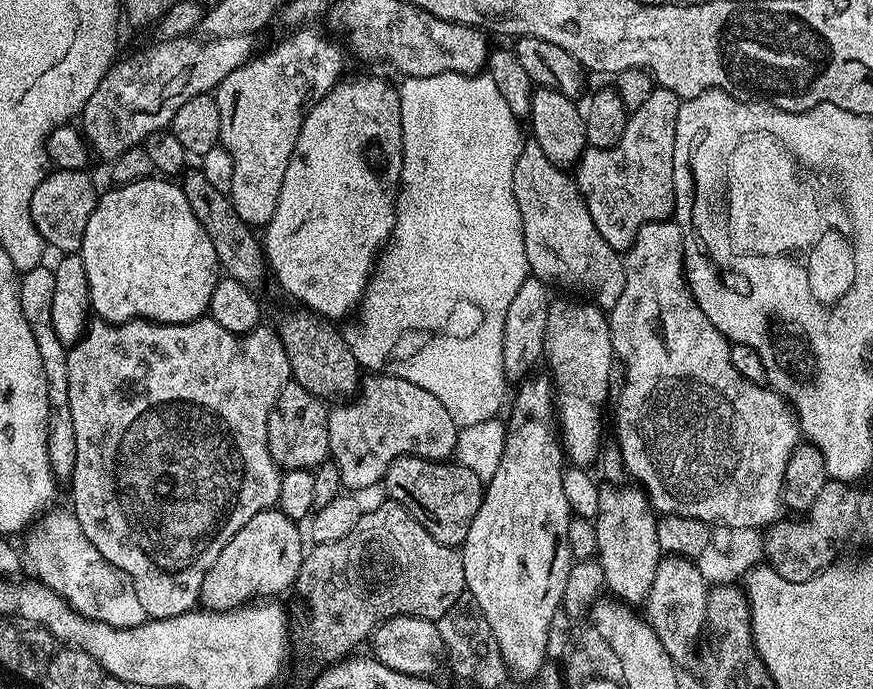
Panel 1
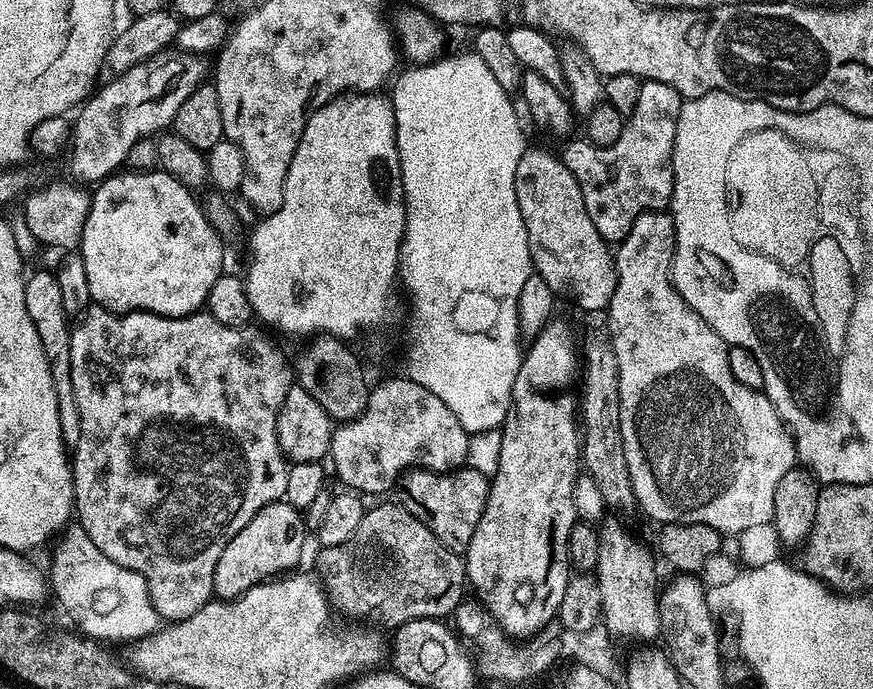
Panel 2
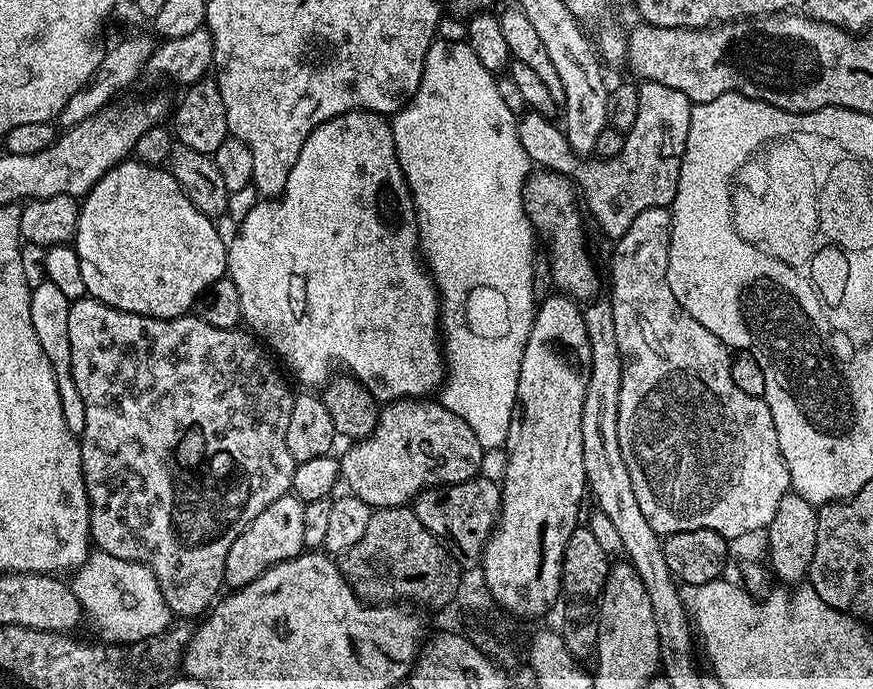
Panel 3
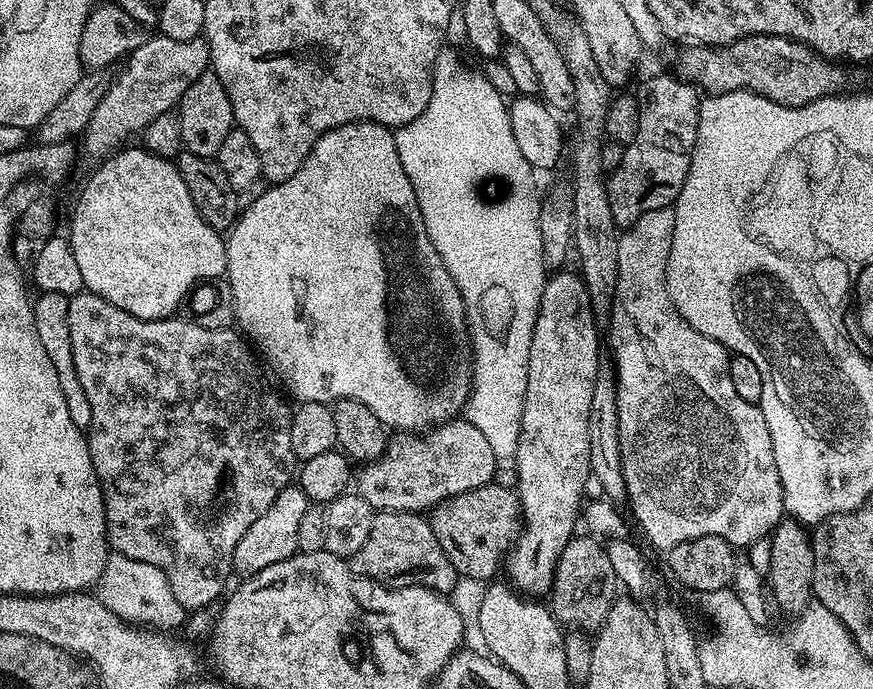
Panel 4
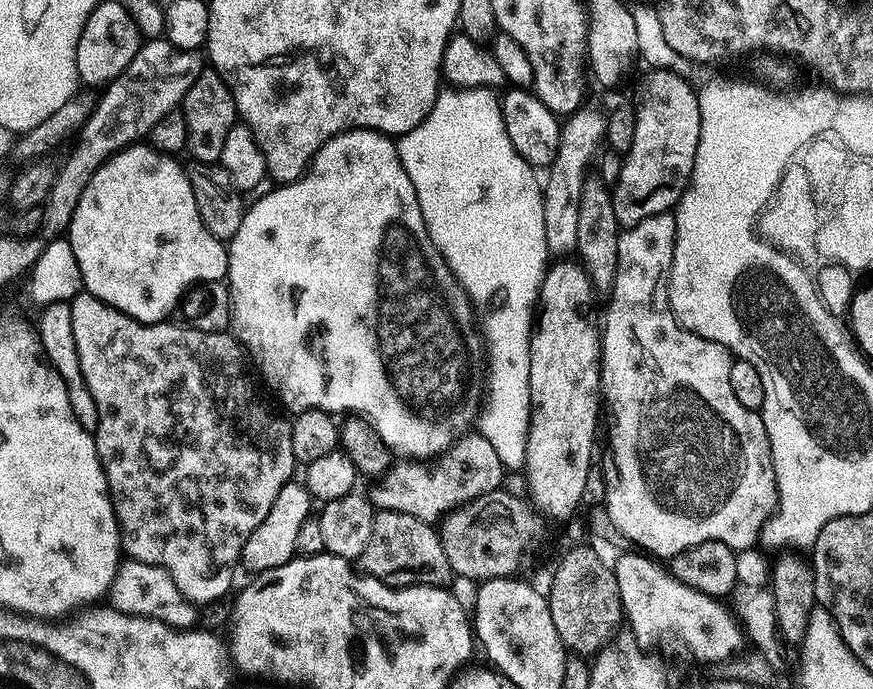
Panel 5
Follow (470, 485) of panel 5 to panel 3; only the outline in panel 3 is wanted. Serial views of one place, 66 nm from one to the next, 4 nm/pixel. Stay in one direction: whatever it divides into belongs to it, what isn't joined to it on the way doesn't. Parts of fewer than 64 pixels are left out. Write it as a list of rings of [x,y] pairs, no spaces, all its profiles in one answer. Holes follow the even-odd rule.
[[[409,398],[387,403],[380,411],[378,424],[371,437],[355,441],[345,456],[339,457],[340,475],[348,483],[347,491],[362,498],[372,509],[402,508],[411,505],[426,488],[438,488],[441,484],[466,482],[480,475],[485,449],[478,442],[474,430],[459,416],[446,410],[434,400]]]

